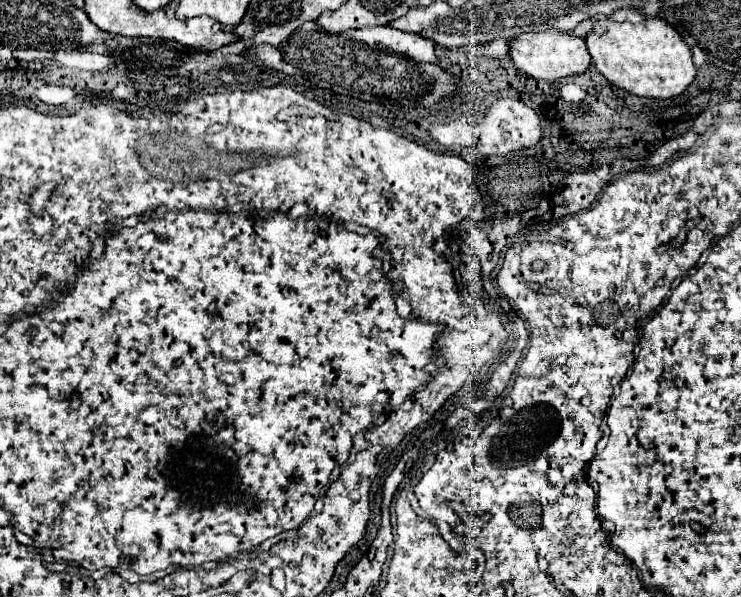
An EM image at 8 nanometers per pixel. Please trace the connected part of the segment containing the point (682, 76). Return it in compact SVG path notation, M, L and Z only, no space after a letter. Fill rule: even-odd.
M661 17L645 19L639 25L629 21L615 23L611 19L599 19L593 23L593 31L585 37L589 55L595 69L613 85L627 89L641 97L677 97L695 79L695 65L691 61L691 49L685 39Z

